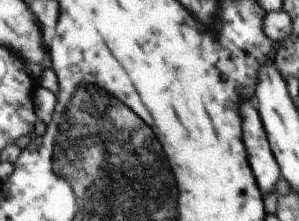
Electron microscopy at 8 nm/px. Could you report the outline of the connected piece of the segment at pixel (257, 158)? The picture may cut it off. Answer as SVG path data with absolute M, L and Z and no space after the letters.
M254 100L242 102L242 116L246 116L246 148L250 148L250 164L254 164L254 176L258 176L258 188L270 194L278 178L278 162L274 162L274 152L268 146L266 130L258 118Z

